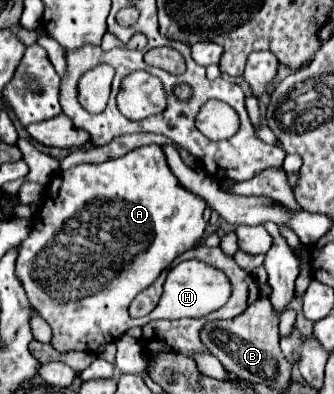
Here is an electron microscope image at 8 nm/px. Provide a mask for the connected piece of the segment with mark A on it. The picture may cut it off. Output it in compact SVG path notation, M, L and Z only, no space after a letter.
M140 146L120 158L106 160L102 164L80 164L80 166L72 166L68 170L60 170L44 190L44 202L42 202L38 214L34 214L34 218L32 218L32 230L30 230L28 238L20 244L20 260L16 260L16 272L20 272L20 282L24 284L24 290L28 292L30 304L52 328L52 346L60 352L70 352L70 350L96 352L96 348L100 344L114 342L122 334L126 334L126 330L130 330L134 326L142 326L146 320L130 318L130 314L128 314L130 302L134 300L134 296L138 292L142 292L146 286L150 286L160 276L160 272L170 266L170 262L176 256L180 256L186 250L192 250L198 242L204 240L204 228L206 228L206 222L202 218L204 208L206 208L204 198L200 198L198 194L180 186L180 182L169 169L166 156L160 146Z

